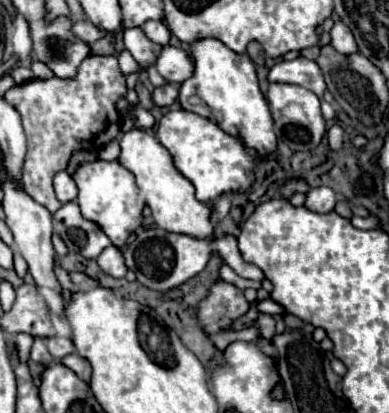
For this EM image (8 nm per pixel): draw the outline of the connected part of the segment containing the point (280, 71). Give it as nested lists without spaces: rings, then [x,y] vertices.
[[[296,57],[292,61],[276,63],[268,71],[268,81],[302,85],[302,87],[314,91],[318,97],[322,97],[322,93],[326,91],[326,83],[324,83],[322,69],[318,67],[316,61],[310,61],[306,57]]]

